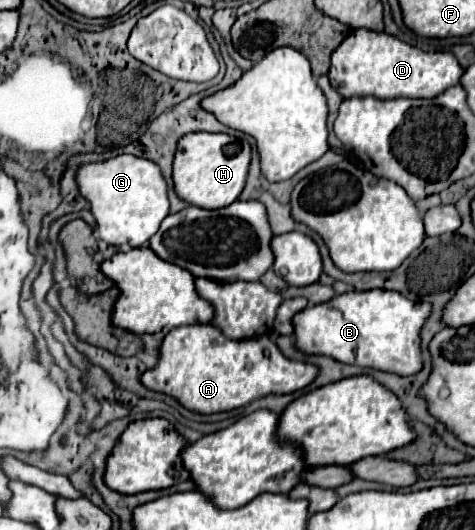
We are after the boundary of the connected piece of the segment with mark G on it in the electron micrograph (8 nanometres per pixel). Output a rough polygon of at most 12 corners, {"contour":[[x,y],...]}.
{"contour":[[146,158],[82,164],[76,184],[106,244],[146,246],[168,214]]}

